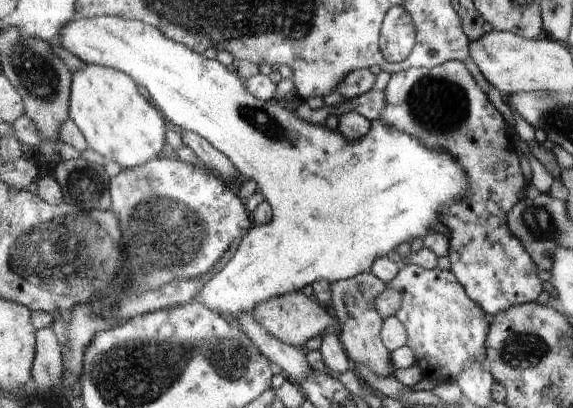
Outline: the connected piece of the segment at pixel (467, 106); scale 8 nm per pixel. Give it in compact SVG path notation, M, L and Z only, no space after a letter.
M446 61L430 69L409 67L406 71L396 72L389 79L384 92L385 108L380 119L386 125L418 139L432 153L452 154L452 158L462 166L468 177L469 191L461 199L447 203L439 212L438 221L450 230L449 271L465 288L468 296L485 310L486 315L494 317L509 311L514 305L536 302L543 288L537 276L538 268L528 256L529 252L522 248L521 242L509 230L509 224L506 224L506 212L510 212L520 198L525 198L524 192L527 189L518 156L514 152L515 147L506 136L506 122L500 112L490 104L488 96L478 88L478 84L461 61Z

